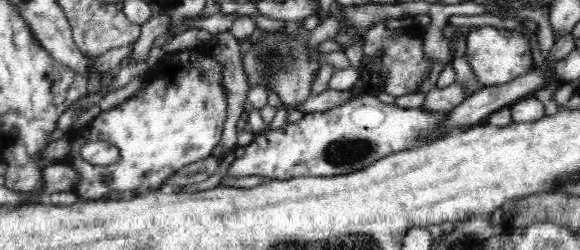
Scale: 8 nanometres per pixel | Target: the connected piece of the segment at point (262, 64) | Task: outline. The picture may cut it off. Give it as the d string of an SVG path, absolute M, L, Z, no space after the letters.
M303 19L285 22L285 31L268 32L261 30L263 39L260 42L251 42L250 46L242 49L241 58L247 75L249 84L260 85L263 89L273 90L279 97L284 108L293 109L305 99L312 95L311 88L317 77L316 71L323 65L320 53L317 59L312 59L311 55L316 51L316 47L308 48L309 32L303 26Z

